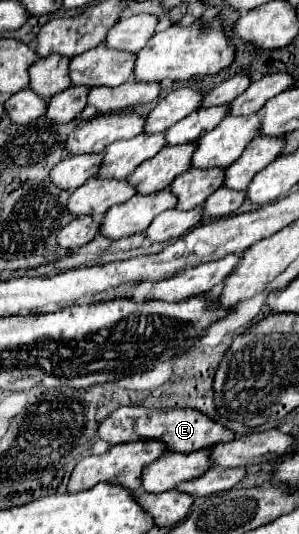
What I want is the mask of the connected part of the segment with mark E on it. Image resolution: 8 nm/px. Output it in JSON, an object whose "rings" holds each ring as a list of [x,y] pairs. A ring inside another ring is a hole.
{"rings":[[[119,407],[105,421],[101,421],[97,435],[109,445],[137,439],[157,439],[165,443],[169,451],[177,453],[191,453],[233,439],[233,433],[229,429],[225,429],[217,421],[211,421],[207,415],[195,409],[147,409],[147,407]]]}

